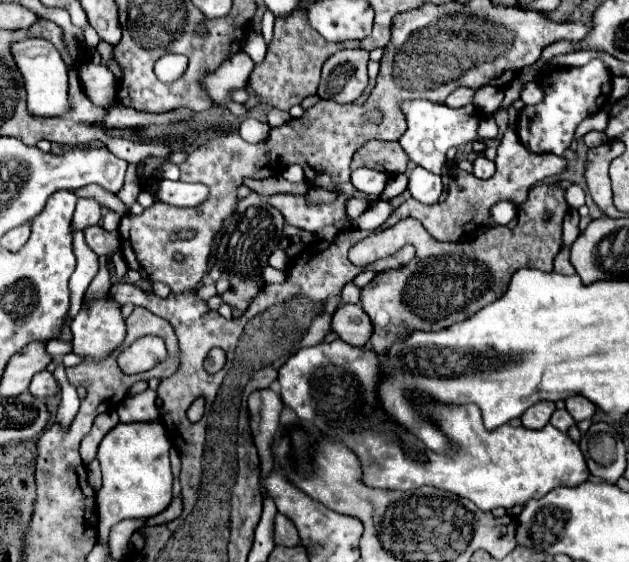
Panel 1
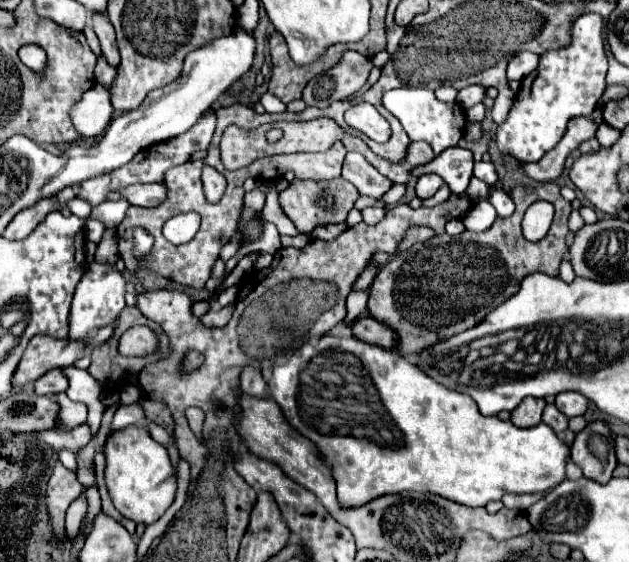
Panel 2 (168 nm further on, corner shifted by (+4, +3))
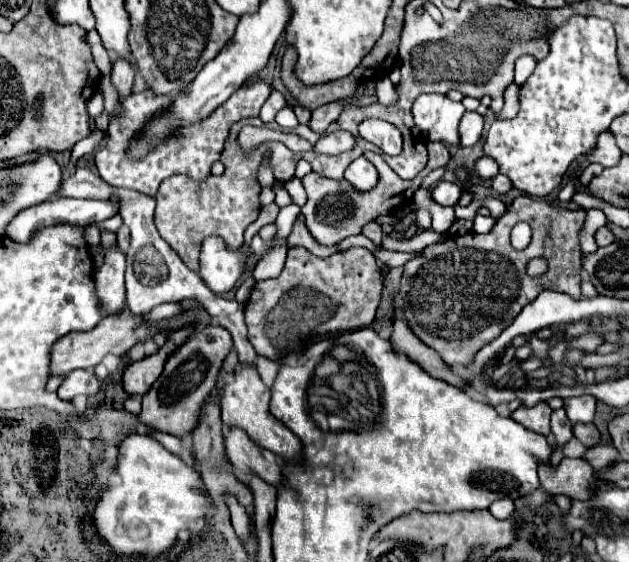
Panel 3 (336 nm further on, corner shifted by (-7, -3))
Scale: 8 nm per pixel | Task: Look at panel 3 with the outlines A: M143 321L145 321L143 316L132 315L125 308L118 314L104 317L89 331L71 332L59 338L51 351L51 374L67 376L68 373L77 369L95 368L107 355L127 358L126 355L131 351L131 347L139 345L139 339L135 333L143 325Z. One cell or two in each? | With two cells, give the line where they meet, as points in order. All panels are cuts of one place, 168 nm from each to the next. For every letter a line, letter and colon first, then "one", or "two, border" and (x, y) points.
A: one

